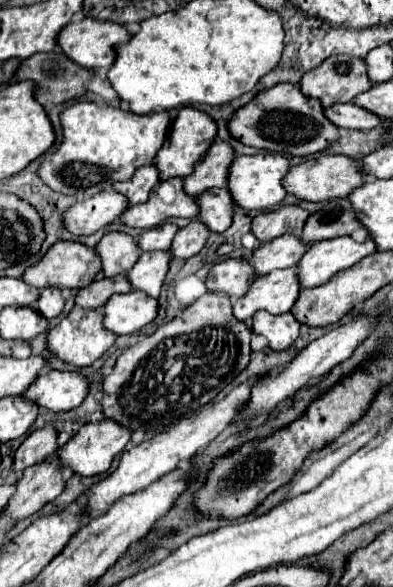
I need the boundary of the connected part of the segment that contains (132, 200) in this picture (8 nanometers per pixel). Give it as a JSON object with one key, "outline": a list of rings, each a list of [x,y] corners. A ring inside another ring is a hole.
{"outline":[[[149,164],[149,166],[139,168],[131,180],[115,182],[113,188],[115,188],[115,192],[123,194],[127,198],[127,202],[133,206],[133,204],[145,202],[157,182],[159,182],[159,170]]]}

